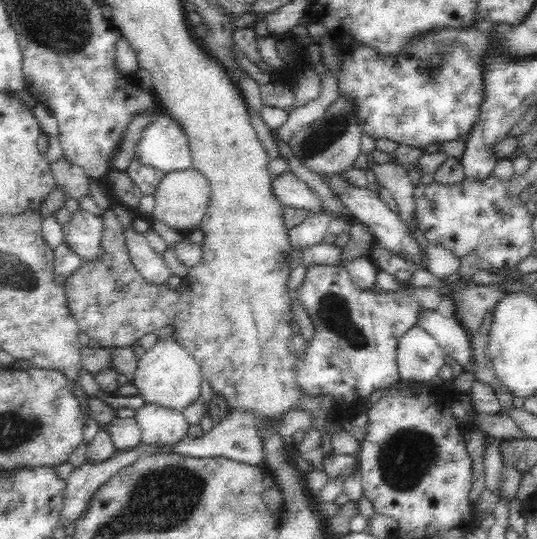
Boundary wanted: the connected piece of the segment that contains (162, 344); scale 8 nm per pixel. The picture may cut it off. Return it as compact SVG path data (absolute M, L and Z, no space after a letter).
M172 336L171 339L158 339L150 349L145 350L145 354L138 359L133 384L137 386L139 396L143 398L145 403L182 412L185 410L185 407L189 407L191 403L199 400L202 381L200 365Z

